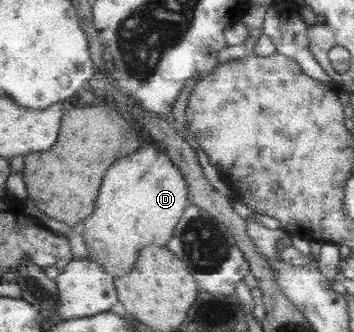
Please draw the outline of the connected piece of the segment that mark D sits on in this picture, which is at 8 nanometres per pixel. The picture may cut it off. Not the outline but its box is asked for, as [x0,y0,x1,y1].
[82,145,190,277]

